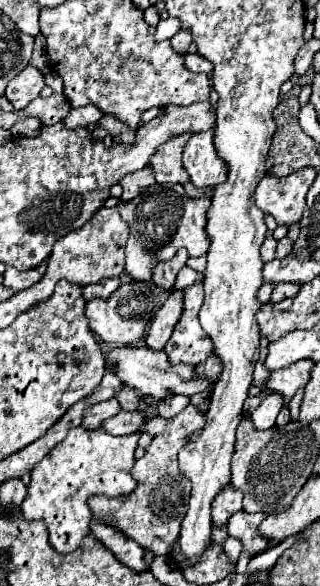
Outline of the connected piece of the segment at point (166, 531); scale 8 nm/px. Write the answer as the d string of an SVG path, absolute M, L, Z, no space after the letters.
M188 405L160 435L154 437L154 441L146 447L144 457L136 461L132 469L132 477L138 481L136 491L124 499L104 499L100 495L88 499L92 515L134 539L146 551L154 555L168 555L170 547L176 543L176 535L180 533L180 519L184 517L190 495L188 479L178 473L178 451L188 443L190 435L198 433L202 427L204 415L194 405Z

